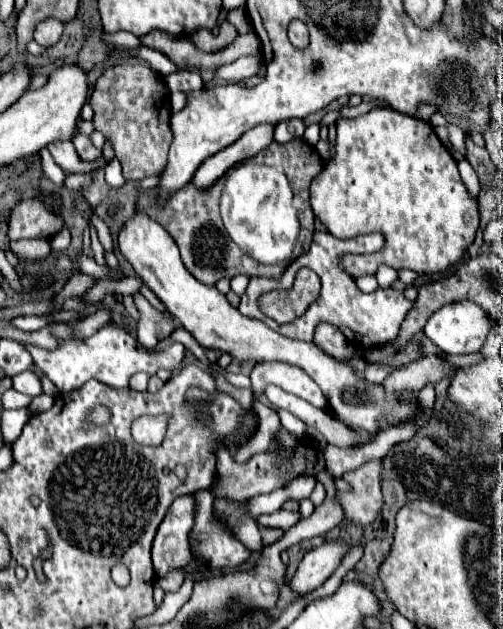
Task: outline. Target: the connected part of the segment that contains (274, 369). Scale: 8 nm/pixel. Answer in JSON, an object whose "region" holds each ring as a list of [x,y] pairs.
{"region":[[[263,362],[253,368],[251,382],[253,382],[253,390],[257,394],[263,394],[267,384],[277,384],[285,392],[291,392],[291,394],[315,404],[317,408],[325,410],[333,418],[339,418],[327,406],[327,400],[323,398],[321,388],[303,370],[299,370],[299,366],[293,366],[287,362]]]}

